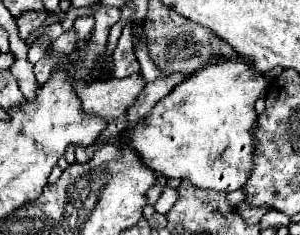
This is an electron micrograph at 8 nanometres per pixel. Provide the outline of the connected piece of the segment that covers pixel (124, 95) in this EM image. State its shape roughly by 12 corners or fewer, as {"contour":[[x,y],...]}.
{"contour":[[139,74],[83,84],[83,112],[105,118],[99,140],[115,140],[143,90]]}

